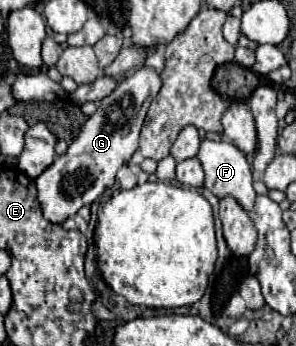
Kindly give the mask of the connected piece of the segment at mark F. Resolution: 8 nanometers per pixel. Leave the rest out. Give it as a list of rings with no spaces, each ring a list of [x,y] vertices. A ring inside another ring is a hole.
[[[203,139],[199,153],[197,153],[203,171],[205,171],[205,187],[217,195],[217,197],[225,197],[225,195],[233,195],[243,209],[251,209],[255,203],[255,191],[253,191],[253,179],[251,179],[251,167],[249,167],[249,159],[247,155],[235,147],[231,141],[211,141],[211,139]]]

